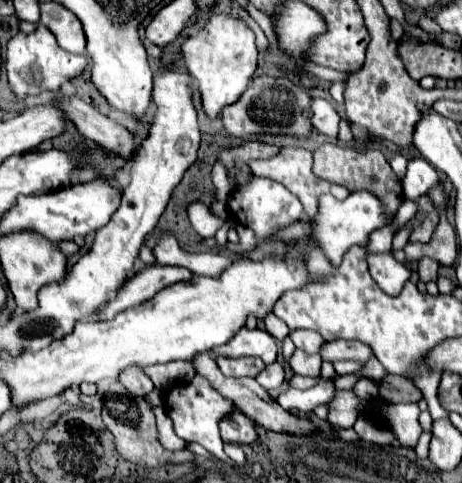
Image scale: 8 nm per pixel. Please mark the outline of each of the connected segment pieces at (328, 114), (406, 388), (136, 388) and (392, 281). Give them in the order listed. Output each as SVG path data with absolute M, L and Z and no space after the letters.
M313 99L311 111L313 111L315 129L325 133L325 135L329 135L329 137L337 137L341 117L335 111L335 107L329 101L325 101L325 99Z
M385 375L379 387L379 395L391 403L401 403L401 401L413 401L417 403L421 399L421 391L407 379L395 377L395 375Z
M131 365L129 369L125 369L119 379L127 387L127 391L133 395L145 397L145 393L153 389L153 381L149 381L147 373L143 369L137 369L137 365Z
M369 253L367 263L375 283L389 295L399 295L411 275L411 271L403 263L395 261L391 253Z

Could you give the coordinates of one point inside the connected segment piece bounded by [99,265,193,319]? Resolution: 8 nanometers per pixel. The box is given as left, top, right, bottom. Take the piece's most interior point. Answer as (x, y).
(146, 283)

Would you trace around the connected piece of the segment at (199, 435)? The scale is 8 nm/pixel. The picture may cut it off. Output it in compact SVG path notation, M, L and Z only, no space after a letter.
M195 375L195 379L189 383L189 385L173 385L165 391L163 395L163 401L165 401L165 409L167 409L167 415L171 417L173 421L173 429L175 433L185 439L185 441L197 441L201 443L211 455L215 457L221 457L223 461L227 463L233 463L225 453L223 453L223 443L221 443L221 437L219 437L219 427L217 423L227 417L231 411L233 411L233 403L225 397L221 397L211 385L209 381L205 381L203 377Z

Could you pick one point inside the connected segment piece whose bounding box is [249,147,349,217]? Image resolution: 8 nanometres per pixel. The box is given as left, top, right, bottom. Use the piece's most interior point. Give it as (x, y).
(291, 167)

